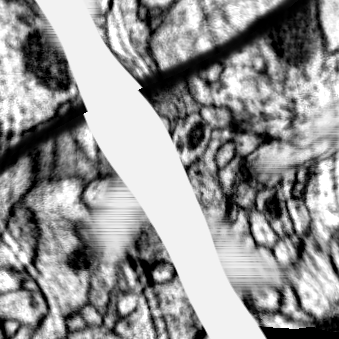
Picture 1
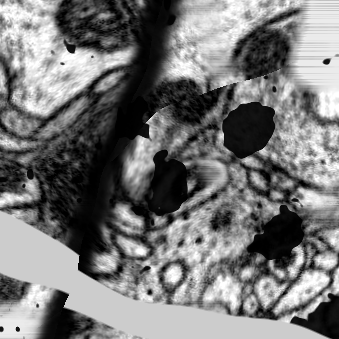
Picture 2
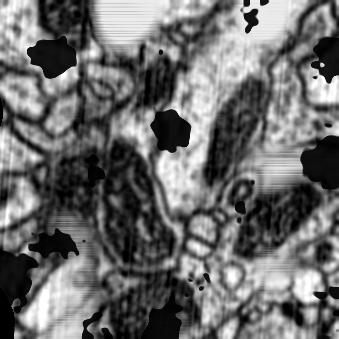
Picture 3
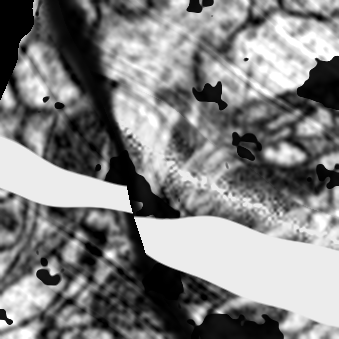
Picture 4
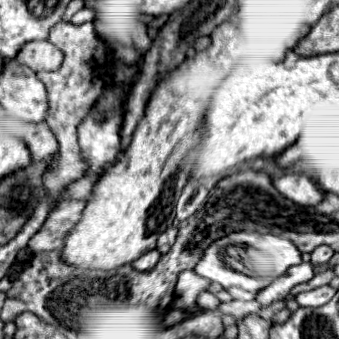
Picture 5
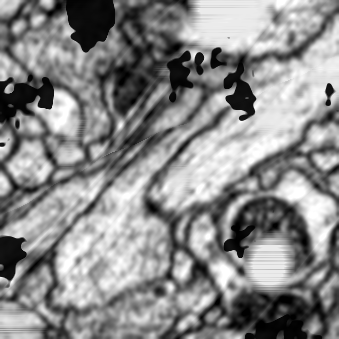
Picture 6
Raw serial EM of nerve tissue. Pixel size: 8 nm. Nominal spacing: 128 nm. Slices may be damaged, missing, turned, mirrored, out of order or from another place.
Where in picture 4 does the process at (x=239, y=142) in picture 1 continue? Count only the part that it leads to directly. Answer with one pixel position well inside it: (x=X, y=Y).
(x=320, y=117)

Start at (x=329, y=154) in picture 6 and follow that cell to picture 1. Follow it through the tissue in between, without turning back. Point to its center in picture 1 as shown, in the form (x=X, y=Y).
(x=277, y=155)

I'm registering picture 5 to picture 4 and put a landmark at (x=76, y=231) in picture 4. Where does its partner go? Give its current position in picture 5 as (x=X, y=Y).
(x=24, y=247)

